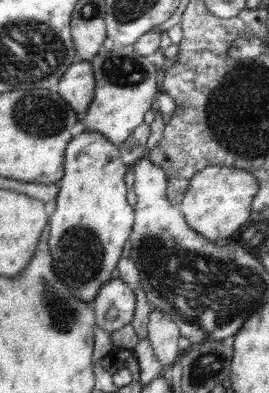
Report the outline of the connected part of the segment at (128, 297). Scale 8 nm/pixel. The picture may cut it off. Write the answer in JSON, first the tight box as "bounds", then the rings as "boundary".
{"bounds":[94,278,135,332],"boundary":[[[118,278],[101,286],[94,300],[96,324],[106,331],[115,332],[131,323],[135,314],[135,293]]]}

